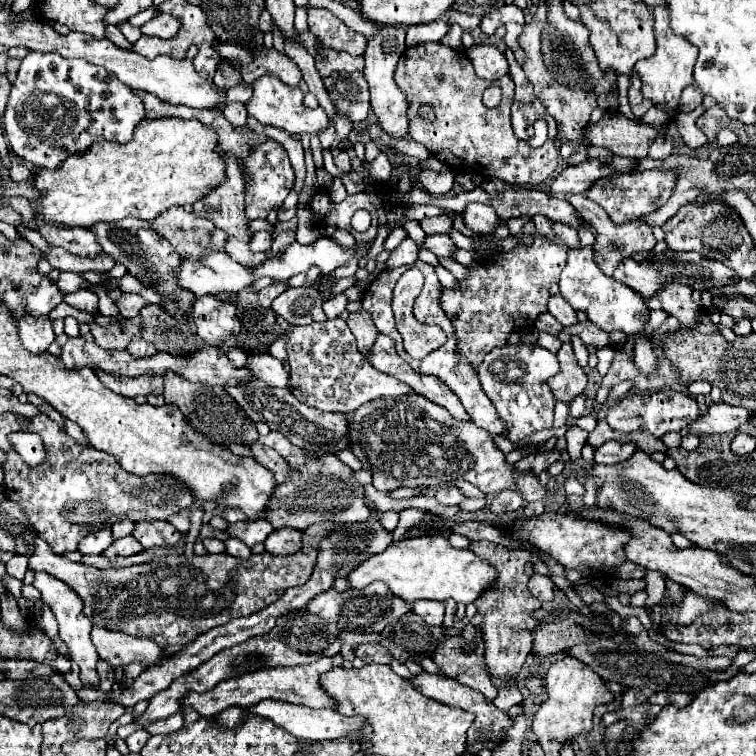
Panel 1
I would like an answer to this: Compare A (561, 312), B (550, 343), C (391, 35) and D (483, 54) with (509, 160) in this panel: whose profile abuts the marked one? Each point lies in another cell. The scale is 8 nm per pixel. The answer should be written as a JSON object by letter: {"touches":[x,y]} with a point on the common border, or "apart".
{"A":"apart","B":"apart","C":{"touches":[403,93]},"D":{"touches":[475,70]}}

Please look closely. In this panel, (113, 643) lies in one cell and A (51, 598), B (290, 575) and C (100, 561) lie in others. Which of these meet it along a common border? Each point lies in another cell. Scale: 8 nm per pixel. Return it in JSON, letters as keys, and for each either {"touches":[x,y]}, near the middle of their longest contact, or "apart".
{"A":{"touches":[93,644]},"B":{"touches":[130,634]},"C":"apart"}

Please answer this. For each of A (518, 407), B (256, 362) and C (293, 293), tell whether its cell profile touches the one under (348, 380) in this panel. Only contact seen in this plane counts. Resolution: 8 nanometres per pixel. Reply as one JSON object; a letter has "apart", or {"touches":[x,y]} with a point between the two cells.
{"A":"apart","B":{"touches":[288,374]},"C":{"touches":[301,324]}}

